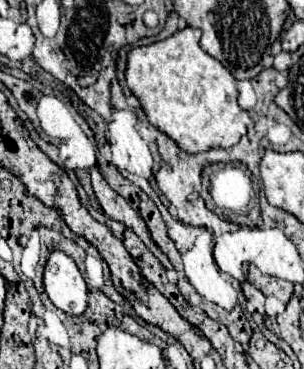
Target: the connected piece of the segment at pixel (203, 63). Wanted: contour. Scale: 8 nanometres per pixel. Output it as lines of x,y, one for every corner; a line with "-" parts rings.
185,27
163,41
157,41
147,47
137,47
129,53
125,73
127,85
133,95
141,101
141,109
145,111
149,123
167,137
171,137
185,153
203,153
217,147
233,147
253,127
249,113
237,105
237,79
233,79
233,75
217,59
213,59
201,49
199,39
199,29

